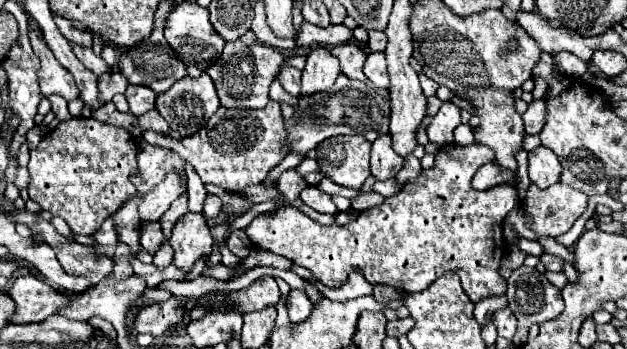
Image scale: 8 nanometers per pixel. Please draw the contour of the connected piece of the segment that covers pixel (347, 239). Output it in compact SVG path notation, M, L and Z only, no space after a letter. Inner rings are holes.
M449 144L441 147L433 168L423 170L415 182L405 184L403 190L399 190L395 196L385 198L381 206L363 210L359 218L347 226L337 226L337 224L321 226L313 222L309 216L305 216L299 208L285 206L283 210L277 210L273 216L259 214L247 226L247 236L257 248L285 256L295 264L309 268L313 276L319 278L329 288L341 286L347 280L351 266L361 268L371 284L387 284L402 292L425 290L443 272L455 270L471 302L479 302L481 298L487 296L501 296L505 294L507 288L505 278L499 274L499 264L507 248L503 246L503 220L513 208L517 208L519 194L513 186L493 186L483 192L471 186L471 178L477 172L477 168L493 160L495 160L493 150L483 144L473 144L473 146Z

